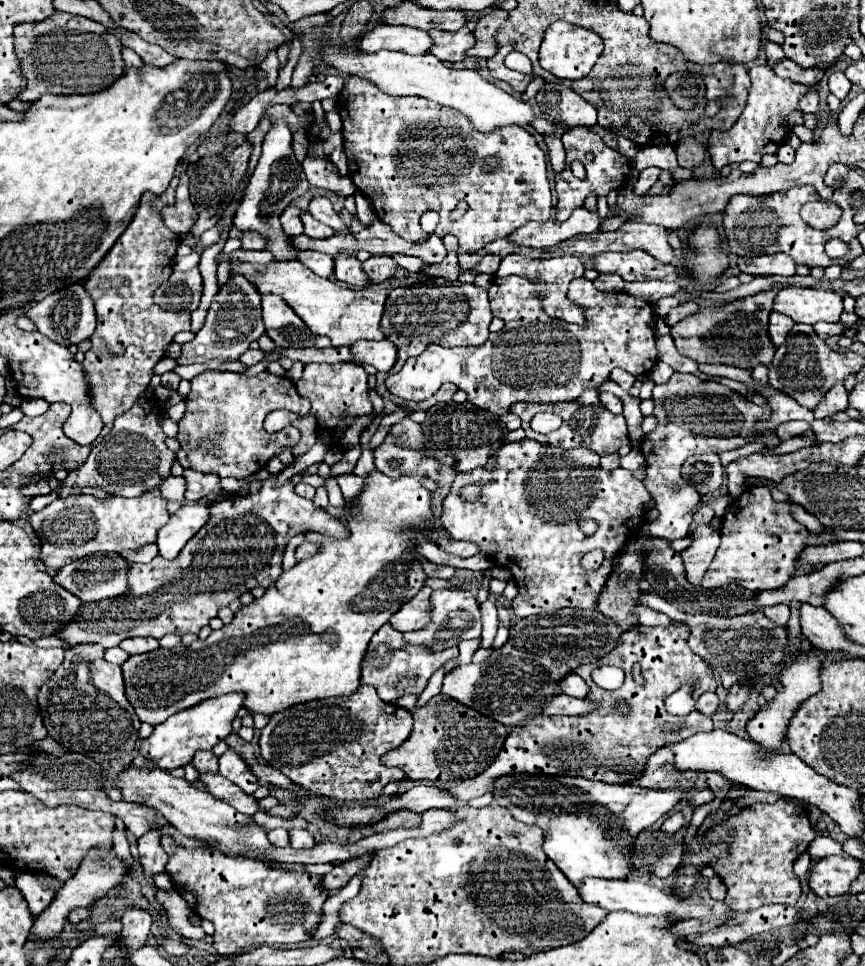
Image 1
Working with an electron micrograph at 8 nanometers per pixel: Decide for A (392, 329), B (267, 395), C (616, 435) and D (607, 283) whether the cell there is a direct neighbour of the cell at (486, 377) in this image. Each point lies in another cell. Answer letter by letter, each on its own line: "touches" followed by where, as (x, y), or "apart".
A: touches (422, 352)
B: apart
C: touches (553, 402)
D: touches (604, 291)

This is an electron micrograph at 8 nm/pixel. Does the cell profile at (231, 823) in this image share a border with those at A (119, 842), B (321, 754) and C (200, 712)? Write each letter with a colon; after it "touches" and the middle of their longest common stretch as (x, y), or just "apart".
A: apart
B: apart
C: touches (162, 769)

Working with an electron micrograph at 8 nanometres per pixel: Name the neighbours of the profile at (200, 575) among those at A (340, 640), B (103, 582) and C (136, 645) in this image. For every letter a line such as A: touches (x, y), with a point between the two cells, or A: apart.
A: touches (343, 538)
B: touches (115, 596)
C: touches (138, 636)

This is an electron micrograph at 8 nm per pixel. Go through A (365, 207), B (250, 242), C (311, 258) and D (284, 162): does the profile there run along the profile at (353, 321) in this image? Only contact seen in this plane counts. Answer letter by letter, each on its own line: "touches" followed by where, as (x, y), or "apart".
A: apart
B: touches (253, 249)
C: touches (310, 269)
D: touches (277, 258)

